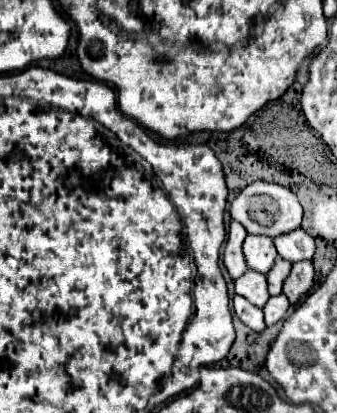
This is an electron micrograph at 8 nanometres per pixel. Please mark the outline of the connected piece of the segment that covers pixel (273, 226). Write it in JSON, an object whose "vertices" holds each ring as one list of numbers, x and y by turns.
{"vertices":[[256,180,256,182,248,184,232,202,230,214,234,220,238,220,246,228,246,232,264,234,270,238,292,232,292,230,300,228,300,222,302,222,302,206,300,206,296,194,280,184,272,184,272,182,264,182,264,180]]}

